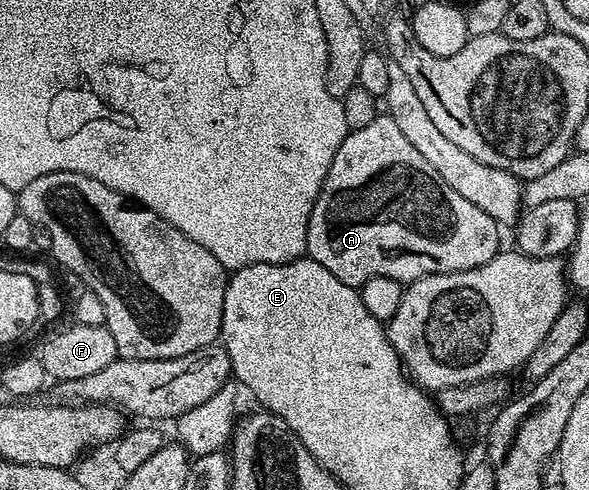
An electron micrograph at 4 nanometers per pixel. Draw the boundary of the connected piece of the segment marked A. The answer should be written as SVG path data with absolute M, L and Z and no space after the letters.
M379 115L376 119L372 119L372 123L368 123L368 127L349 130L344 143L340 143L340 151L336 151L336 159L332 159L332 167L328 167L328 175L324 179L322 190L312 207L312 215L308 219L306 253L316 263L328 267L328 271L332 271L332 275L336 275L336 279L340 279L340 283L361 287L368 279L377 277L387 277L409 283L420 280L427 273L468 271L488 263L488 259L492 259L500 251L498 232L500 232L500 226L497 221L491 219L484 211L480 211L480 207L476 207L476 203L468 203L468 199L464 199L464 195L452 191L452 187L448 187L448 183L444 183L444 179L440 179L440 175L436 175L436 170L429 165L428 159L424 159L424 155L420 155L420 151L416 151L416 147L412 147L412 143L408 143L408 139L404 139L404 135L400 135L400 127L396 127L396 119L392 119L389 115Z

